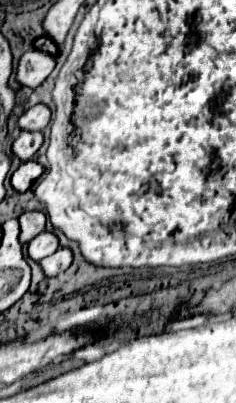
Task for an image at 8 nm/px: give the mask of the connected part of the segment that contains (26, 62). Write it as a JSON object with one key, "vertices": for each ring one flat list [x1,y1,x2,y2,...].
{"vertices":[[30,50,26,52,20,62,18,62,18,70,16,70,16,80,22,86,28,88,38,88,54,70,54,58,50,54,38,52,38,50]]}

